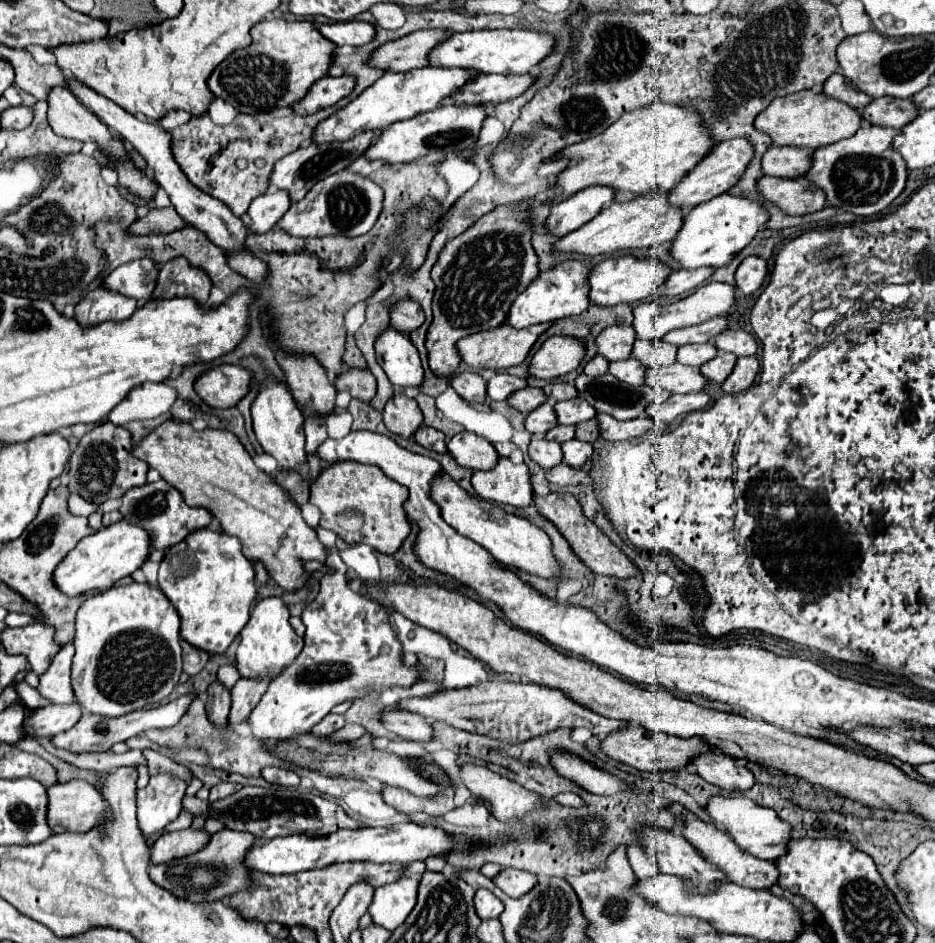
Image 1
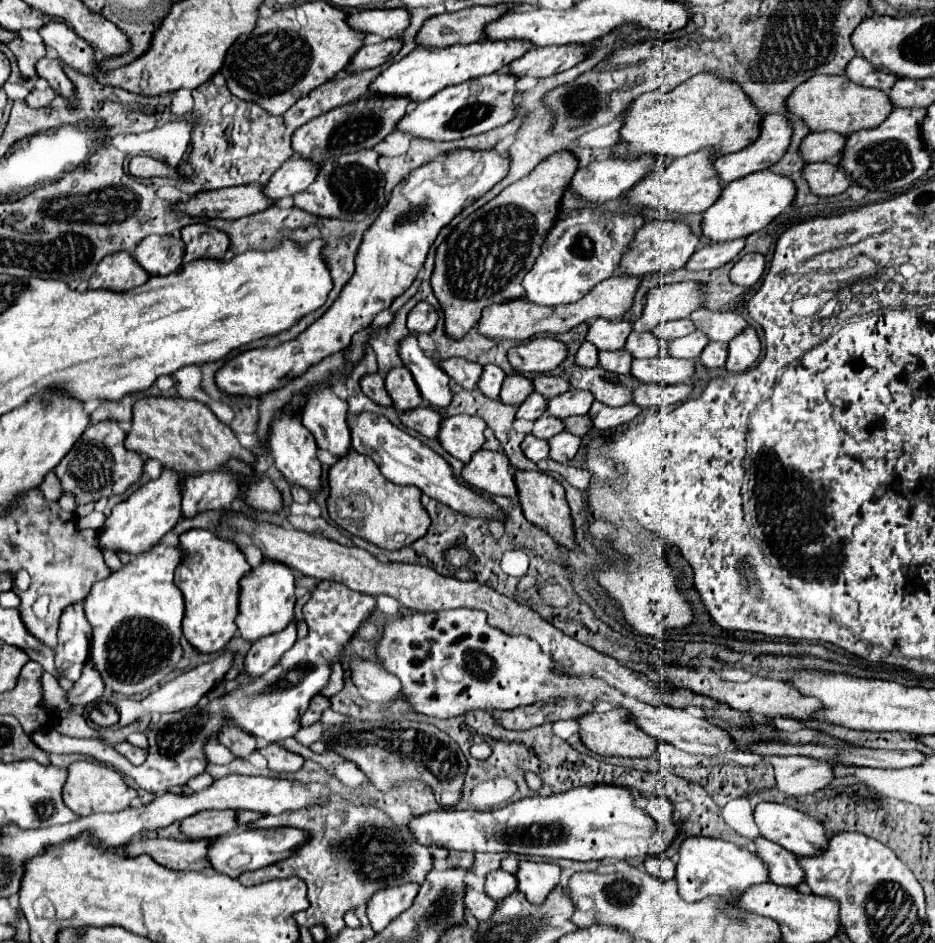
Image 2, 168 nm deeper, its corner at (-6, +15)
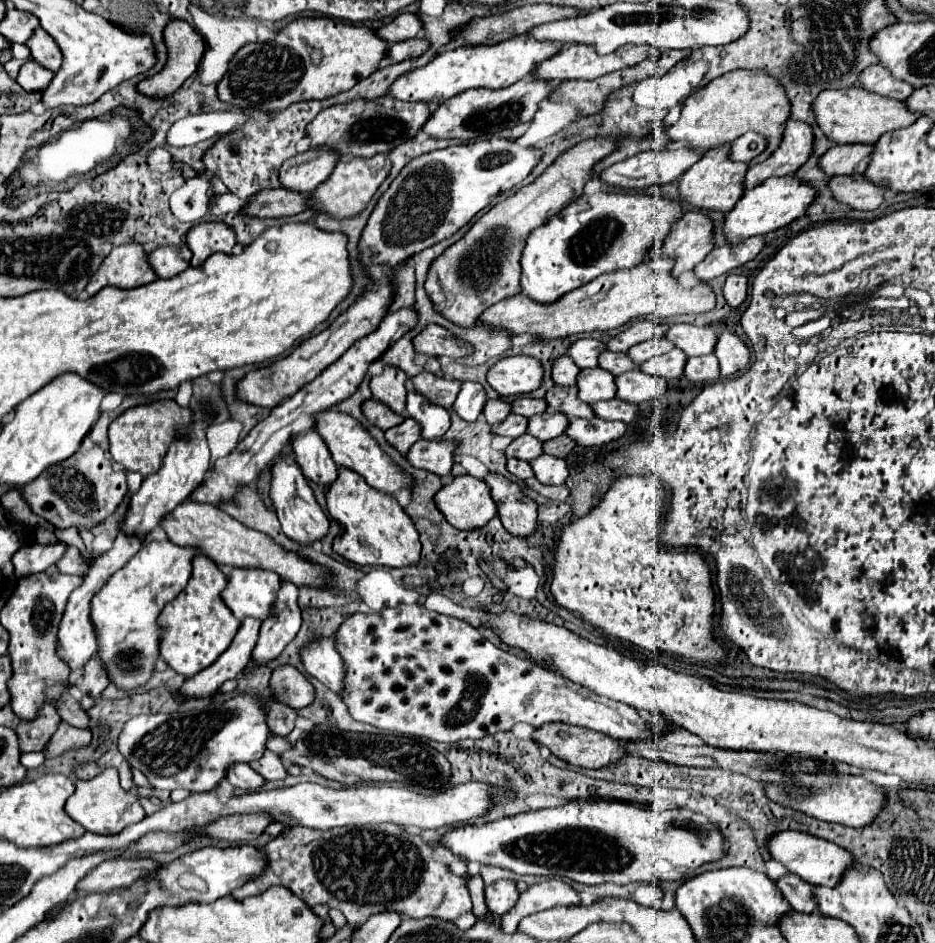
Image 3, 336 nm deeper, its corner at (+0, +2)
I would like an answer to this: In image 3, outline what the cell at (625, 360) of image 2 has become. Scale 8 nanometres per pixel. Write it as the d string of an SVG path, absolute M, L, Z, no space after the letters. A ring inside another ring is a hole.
M593 367L593 369L581 369L577 375L577 397L579 401L585 403L595 403L595 401L605 401L615 397L615 377L607 373L605 369Z

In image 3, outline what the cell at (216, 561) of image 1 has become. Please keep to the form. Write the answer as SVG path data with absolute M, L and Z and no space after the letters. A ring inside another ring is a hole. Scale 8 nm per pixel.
M197 555L193 559L191 579L185 585L183 593L169 601L161 611L157 623L163 629L159 655L175 673L193 677L201 669L215 663L217 657L231 645L241 621L233 617L231 609L223 603L219 595L225 589L225 585L227 577L217 569L217 565L203 555Z

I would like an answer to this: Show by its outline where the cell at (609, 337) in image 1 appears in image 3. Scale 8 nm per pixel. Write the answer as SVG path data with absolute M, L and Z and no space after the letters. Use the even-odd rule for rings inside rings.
M579 339L567 349L567 355L575 361L575 365L579 369L585 369L585 367L595 367L597 365L597 357L599 357L601 351L605 351L605 343L603 341Z

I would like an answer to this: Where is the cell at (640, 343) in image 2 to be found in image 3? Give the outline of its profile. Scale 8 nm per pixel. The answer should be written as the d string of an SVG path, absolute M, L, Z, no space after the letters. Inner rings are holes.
M605 351L601 353L601 357L597 359L599 361L599 367L609 371L611 375L621 375L625 371L631 371L635 369L635 363L625 355L625 353L613 353L613 351Z

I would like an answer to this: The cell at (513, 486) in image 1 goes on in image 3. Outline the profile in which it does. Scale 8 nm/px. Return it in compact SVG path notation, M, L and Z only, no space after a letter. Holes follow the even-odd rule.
M471 475L455 477L441 487L439 493L435 493L435 505L449 525L461 531L481 529L497 513L487 483Z

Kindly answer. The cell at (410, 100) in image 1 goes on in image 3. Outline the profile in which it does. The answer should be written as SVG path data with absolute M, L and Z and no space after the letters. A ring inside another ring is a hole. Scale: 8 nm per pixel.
M515 35L495 45L461 45L437 55L425 67L399 77L389 93L401 101L427 101L433 105L473 87L503 89L533 75L533 69L537 69L541 61L553 57L559 51L561 49L557 49L557 45L545 45L543 41L533 41L525 35Z

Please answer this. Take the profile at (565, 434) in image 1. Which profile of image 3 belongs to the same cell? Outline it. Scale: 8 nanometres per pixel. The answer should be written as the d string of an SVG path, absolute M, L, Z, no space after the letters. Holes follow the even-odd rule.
M525 433L517 439L511 441L511 445L505 449L507 457L515 457L521 461L533 461L535 457L539 457L543 453L543 445L541 441L537 441L533 435Z

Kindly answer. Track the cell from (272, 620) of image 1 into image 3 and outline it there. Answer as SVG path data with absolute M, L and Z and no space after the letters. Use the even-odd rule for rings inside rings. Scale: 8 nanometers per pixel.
M233 569L227 587L221 591L221 599L233 611L237 619L257 617L267 619L271 615L271 603L281 587L281 577L265 569Z

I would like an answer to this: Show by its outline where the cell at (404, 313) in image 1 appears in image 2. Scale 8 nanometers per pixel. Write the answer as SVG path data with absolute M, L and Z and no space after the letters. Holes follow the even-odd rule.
M427 302L415 304L415 308L407 316L407 328L411 334L431 332L435 328L435 324L437 324L437 312Z

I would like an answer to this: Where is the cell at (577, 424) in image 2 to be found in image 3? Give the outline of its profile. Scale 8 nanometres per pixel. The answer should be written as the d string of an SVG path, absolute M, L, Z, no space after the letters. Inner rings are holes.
M559 435L559 437L543 443L543 453L565 459L573 447L575 447L575 441L571 441L567 435Z

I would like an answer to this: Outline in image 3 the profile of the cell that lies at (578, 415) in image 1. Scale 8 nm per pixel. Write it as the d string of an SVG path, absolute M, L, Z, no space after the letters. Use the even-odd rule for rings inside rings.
M541 413L541 415L535 415L529 419L527 423L527 433L537 437L541 443L549 441L549 439L555 439L559 435L565 433L569 425L569 419L563 415L563 413Z

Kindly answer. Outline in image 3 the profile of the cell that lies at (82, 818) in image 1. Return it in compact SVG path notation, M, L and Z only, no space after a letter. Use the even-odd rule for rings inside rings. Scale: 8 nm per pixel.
M107 767L105 771L101 771L95 779L75 781L75 787L77 787L75 793L67 799L65 811L69 817L73 817L77 823L81 823L87 831L93 831L97 835L117 835L127 825L133 825L145 817L139 797L121 789L117 769L113 769L113 767Z

